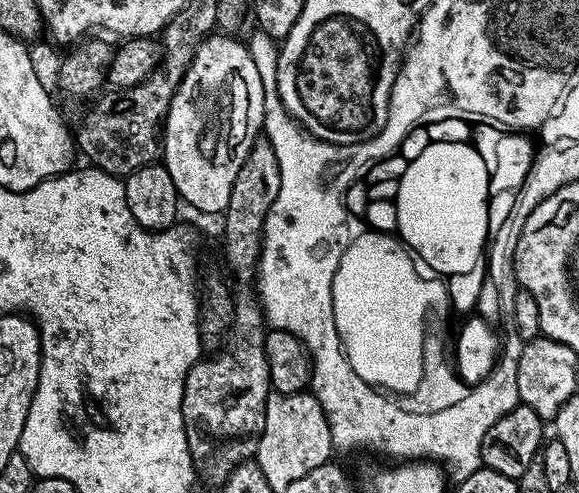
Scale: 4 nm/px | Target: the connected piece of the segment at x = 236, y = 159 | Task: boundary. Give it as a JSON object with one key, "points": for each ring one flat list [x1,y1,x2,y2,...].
{"points":[[208,34,200,43,185,77,179,82,177,93,169,105,163,133,161,162,169,169,169,177,173,177,180,200,207,215,218,216,226,212,229,193,233,193,233,181,237,181,237,173,262,131,263,86,248,44,238,43,227,35]]}

